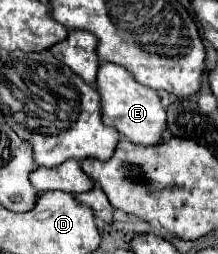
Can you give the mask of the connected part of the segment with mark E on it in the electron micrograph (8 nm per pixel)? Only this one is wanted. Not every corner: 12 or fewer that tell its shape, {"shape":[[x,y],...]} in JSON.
{"shape":[[101,61],[101,119],[139,145],[161,141],[159,95]]}

